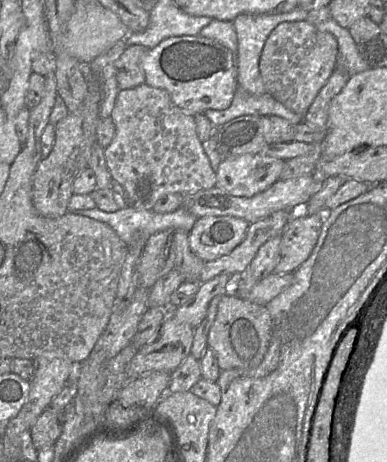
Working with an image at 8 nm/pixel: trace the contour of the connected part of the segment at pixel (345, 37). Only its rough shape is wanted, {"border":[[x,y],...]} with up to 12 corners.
{"border":[[332,18],[316,26],[338,44],[337,66],[349,76],[371,66],[347,28]]}

